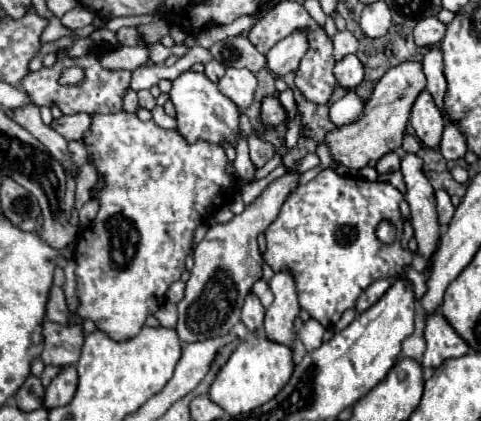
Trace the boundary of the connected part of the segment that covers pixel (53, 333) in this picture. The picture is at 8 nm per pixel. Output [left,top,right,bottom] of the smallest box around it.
[41,322,85,366]

